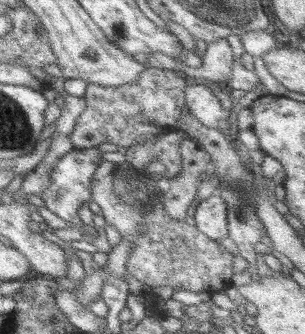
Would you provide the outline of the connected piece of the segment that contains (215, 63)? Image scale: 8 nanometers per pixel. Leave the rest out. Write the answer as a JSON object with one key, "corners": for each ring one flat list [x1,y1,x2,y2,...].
{"corners":[[220,39,208,44,206,53,201,57,202,65,198,68,187,69,191,79,201,78,223,84,230,76,233,69,233,52,228,41]]}

